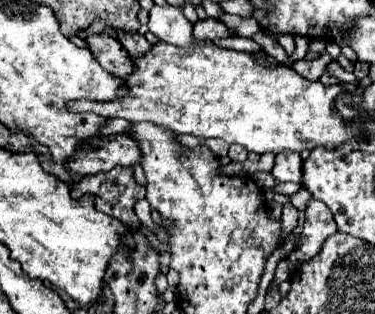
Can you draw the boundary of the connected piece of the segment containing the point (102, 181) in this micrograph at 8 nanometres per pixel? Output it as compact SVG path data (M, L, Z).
M110 169L108 173L88 175L74 181L70 187L72 197L82 197L84 193L94 195L96 209L120 219L124 225L136 225L138 217L132 211L134 203L144 199L146 189L134 181L132 169Z

